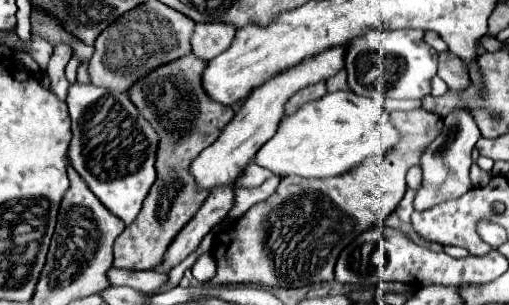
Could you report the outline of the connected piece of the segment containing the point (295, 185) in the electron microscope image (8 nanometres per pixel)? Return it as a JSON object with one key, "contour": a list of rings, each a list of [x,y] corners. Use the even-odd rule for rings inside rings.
{"contour":[[[415,108],[415,110],[409,110],[409,112],[401,112],[401,110],[393,110],[391,112],[391,122],[393,126],[397,128],[399,132],[399,142],[385,154],[385,156],[369,156],[365,158],[359,166],[355,166],[353,170],[349,170],[347,174],[339,176],[339,178],[299,178],[299,176],[285,176],[279,184],[279,188],[263,202],[251,206],[237,222],[235,222],[235,228],[231,226],[231,230],[221,230],[217,234],[217,242],[215,242],[215,254],[211,254],[215,258],[215,264],[217,264],[217,272],[215,276],[209,280],[209,284],[259,284],[259,286],[271,286],[271,288],[301,288],[301,286],[311,286],[311,284],[319,284],[319,282],[331,282],[333,280],[333,268],[335,268],[335,262],[337,262],[337,256],[341,254],[341,250],[353,242],[363,230],[369,230],[377,224],[383,224],[385,218],[395,210],[395,206],[401,202],[403,194],[405,194],[405,174],[407,174],[407,168],[413,166],[413,164],[419,164],[419,156],[421,152],[425,150],[425,146],[429,146],[435,138],[437,138],[437,126],[435,126],[435,114],[423,110],[423,108]]]}

